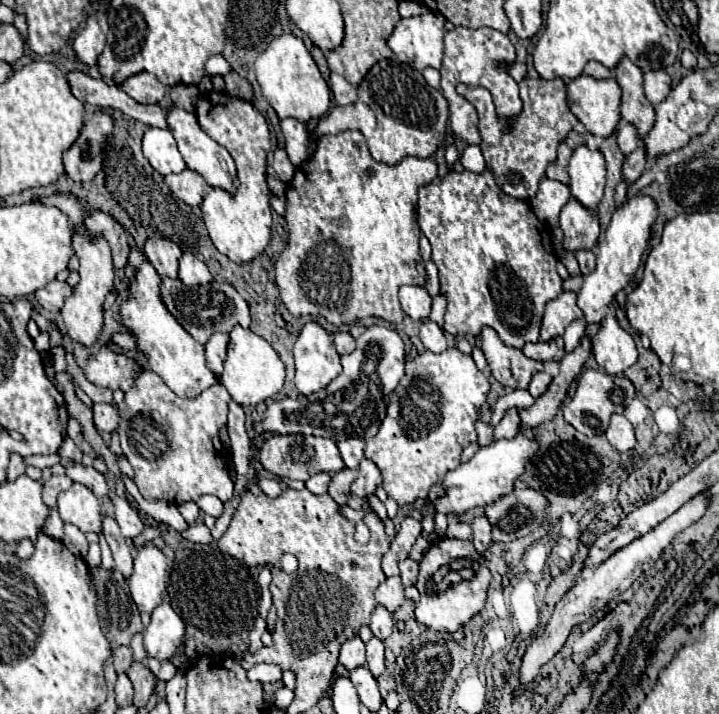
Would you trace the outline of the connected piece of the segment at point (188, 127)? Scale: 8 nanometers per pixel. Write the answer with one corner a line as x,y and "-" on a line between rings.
172,108
168,112
168,128
170,128
172,136
178,142
178,150
182,152
186,166
192,168
192,170
196,170
210,186
224,188
224,190
230,190
234,194
234,190
236,190
236,168
234,168
234,160
232,160
232,156
228,154
226,148
222,148
208,134
202,132
202,128
196,122
196,116
192,112
188,112
188,110

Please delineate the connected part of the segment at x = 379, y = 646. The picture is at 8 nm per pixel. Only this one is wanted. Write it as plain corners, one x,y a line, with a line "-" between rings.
372,638
370,642
366,642
366,664
376,678
384,672
384,644
380,638

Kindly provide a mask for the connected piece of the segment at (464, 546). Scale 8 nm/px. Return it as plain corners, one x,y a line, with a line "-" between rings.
452,538
432,542
420,562
420,574
416,582
420,590
420,600
416,604
418,622
438,632
456,632
484,608
490,578
492,576
486,568
486,560
474,550
472,542

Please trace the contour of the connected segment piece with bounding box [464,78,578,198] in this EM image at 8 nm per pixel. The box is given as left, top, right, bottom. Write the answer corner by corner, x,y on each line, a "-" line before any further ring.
524,78
520,84
522,112
514,118
498,116
490,92
486,88
466,88
464,96
478,110
478,130
482,136
480,148
486,166
494,172
494,178
506,194
514,198
532,198
538,190
538,182
544,176
550,162
556,158
556,148
566,140
572,126
578,122
566,104
566,84
560,78
532,80

